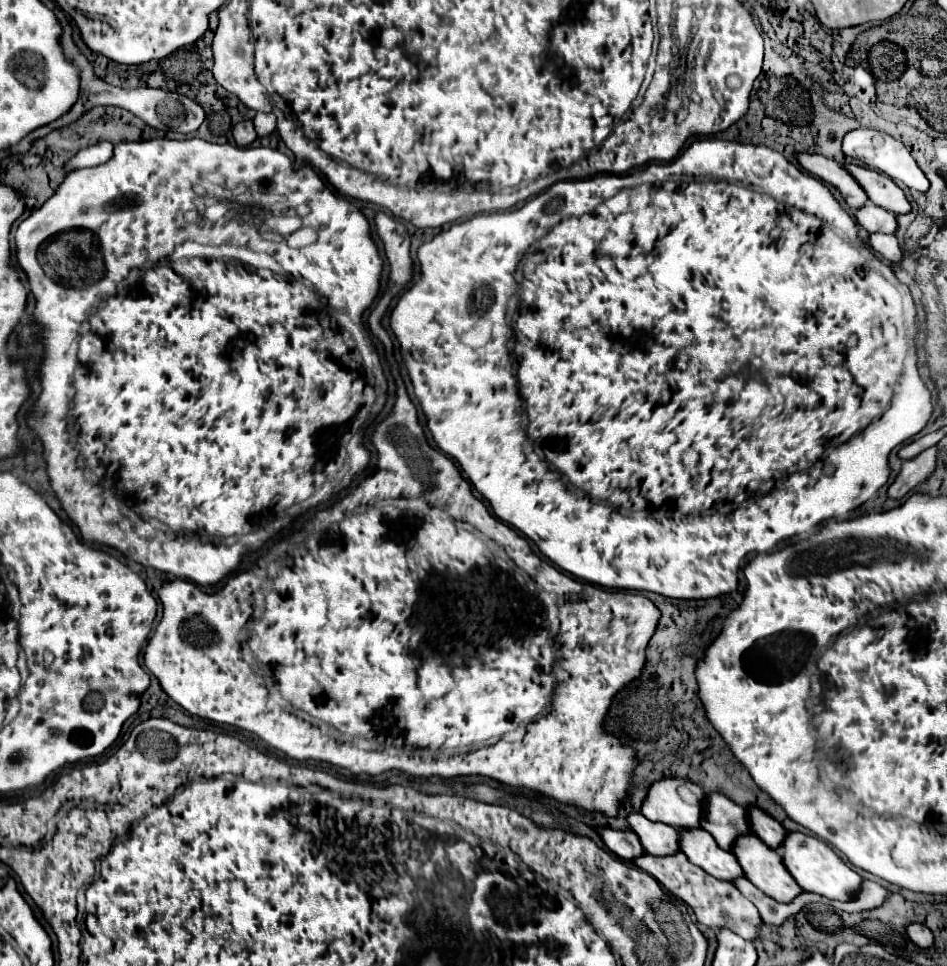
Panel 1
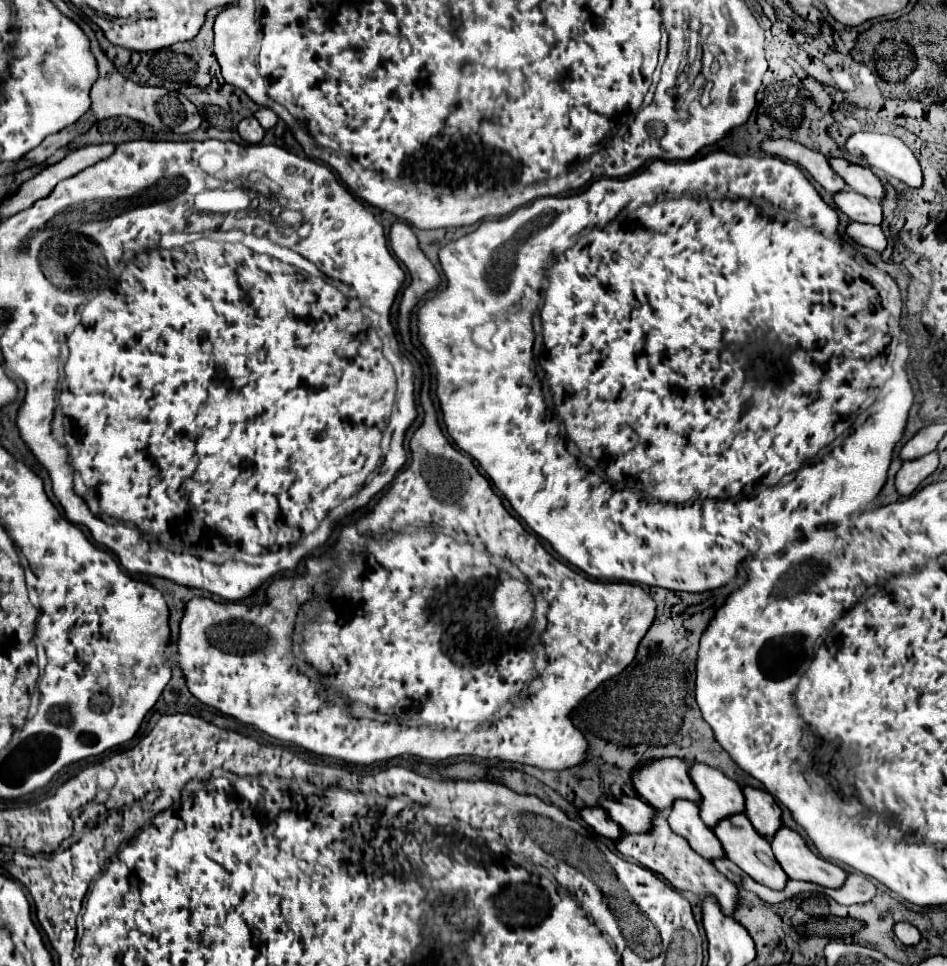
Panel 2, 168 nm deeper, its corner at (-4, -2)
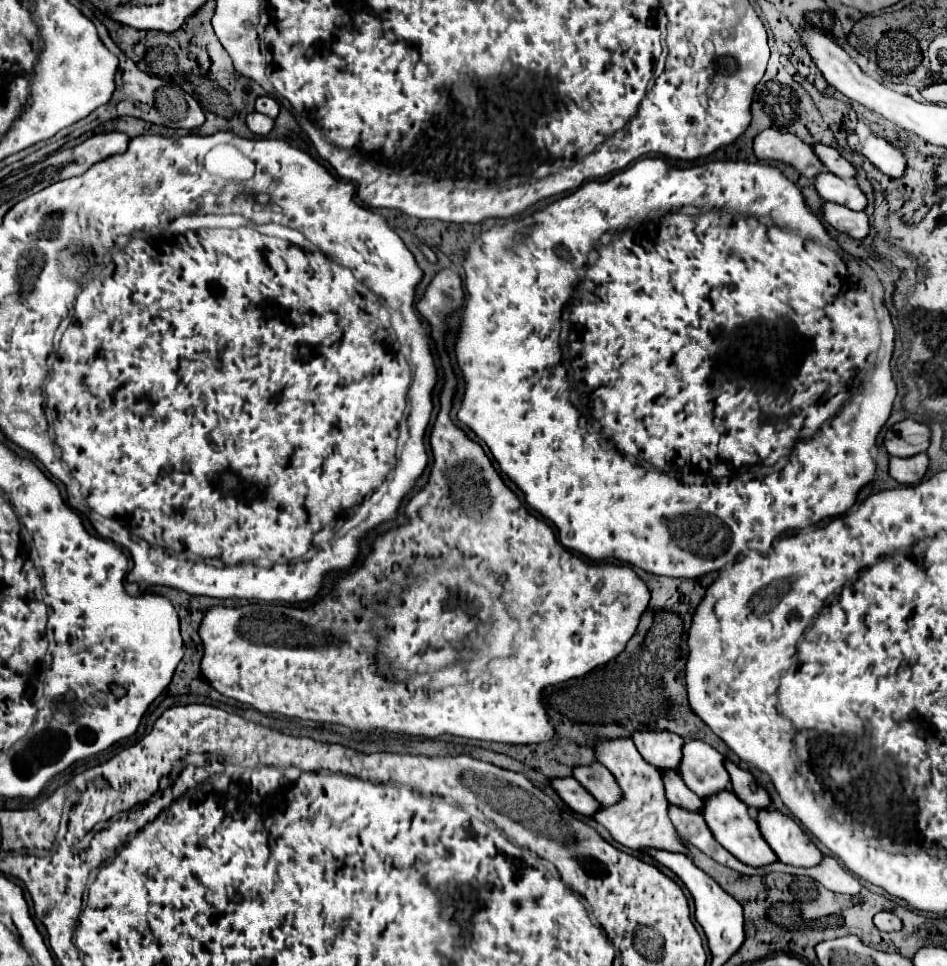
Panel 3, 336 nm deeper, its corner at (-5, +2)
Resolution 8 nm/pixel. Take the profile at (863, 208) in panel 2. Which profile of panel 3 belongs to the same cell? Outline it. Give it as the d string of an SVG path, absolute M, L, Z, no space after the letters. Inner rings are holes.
M820 171L814 179L814 187L822 199L840 203L852 211L864 211L866 207L866 195L852 179L840 179L828 171Z

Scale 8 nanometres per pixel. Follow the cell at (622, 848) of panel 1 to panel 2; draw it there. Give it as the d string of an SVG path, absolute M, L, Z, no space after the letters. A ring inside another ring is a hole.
M601 807L583 809L583 811L581 811L581 817L583 817L583 821L585 821L589 827L593 827L599 835L603 835L603 837L607 837L607 839L611 839L611 841L617 841L617 839L623 837L623 829L621 829L621 827L607 815L607 811L601 809Z

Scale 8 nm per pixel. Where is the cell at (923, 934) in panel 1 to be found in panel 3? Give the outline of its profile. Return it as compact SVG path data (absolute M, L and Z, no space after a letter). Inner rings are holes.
M876 913L874 915L874 925L880 929L880 931L898 931L902 927L900 919L894 915L894 913Z

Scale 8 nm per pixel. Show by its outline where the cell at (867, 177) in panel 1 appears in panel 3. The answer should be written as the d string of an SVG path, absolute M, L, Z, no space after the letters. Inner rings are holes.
M812 145L812 151L816 151L816 155L818 155L818 159L822 161L822 165L830 171L830 173L834 173L834 175L838 175L838 177L842 177L842 179L852 179L854 177L854 167L834 149L834 147L826 147L826 145Z

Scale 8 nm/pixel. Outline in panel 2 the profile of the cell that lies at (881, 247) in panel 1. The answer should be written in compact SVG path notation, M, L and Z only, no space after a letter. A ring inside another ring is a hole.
M851 223L847 227L847 235L857 243L857 245L863 245L863 247L869 247L873 251L885 251L887 247L887 237L885 233L881 231L879 225L863 225L863 223Z

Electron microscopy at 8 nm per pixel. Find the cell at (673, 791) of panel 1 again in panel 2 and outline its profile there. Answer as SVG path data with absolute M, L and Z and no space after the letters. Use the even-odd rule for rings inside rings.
M659 759L635 771L637 795L655 811L671 809L677 799L699 805L699 791L689 777L689 767L681 759Z

